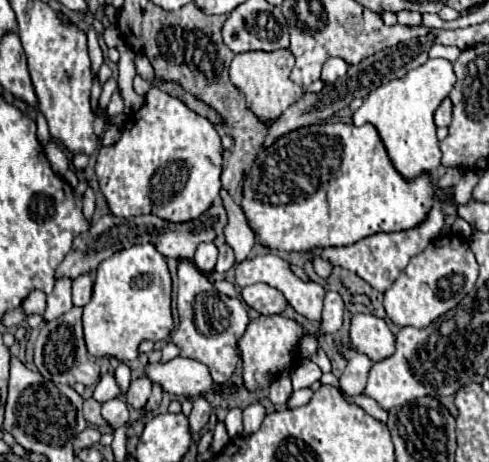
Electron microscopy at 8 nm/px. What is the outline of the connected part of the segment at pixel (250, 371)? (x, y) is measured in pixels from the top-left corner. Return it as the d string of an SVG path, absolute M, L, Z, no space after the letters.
M285 315L257 317L247 325L245 335L239 341L239 355L243 361L243 383L249 391L257 391L259 387L269 387L269 373L277 373L285 367L295 365L295 347L299 339L305 335L301 325Z

